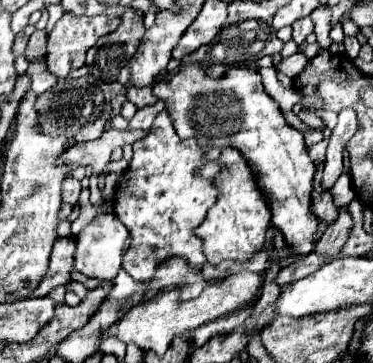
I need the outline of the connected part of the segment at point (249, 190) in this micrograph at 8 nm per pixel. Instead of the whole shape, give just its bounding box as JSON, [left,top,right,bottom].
[194,147,270,265]

